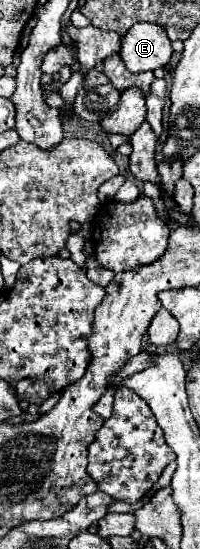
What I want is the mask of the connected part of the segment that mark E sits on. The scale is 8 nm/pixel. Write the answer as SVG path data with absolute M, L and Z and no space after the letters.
M136 23L122 37L118 55L132 73L154 71L170 61L172 45L164 27L154 23Z

